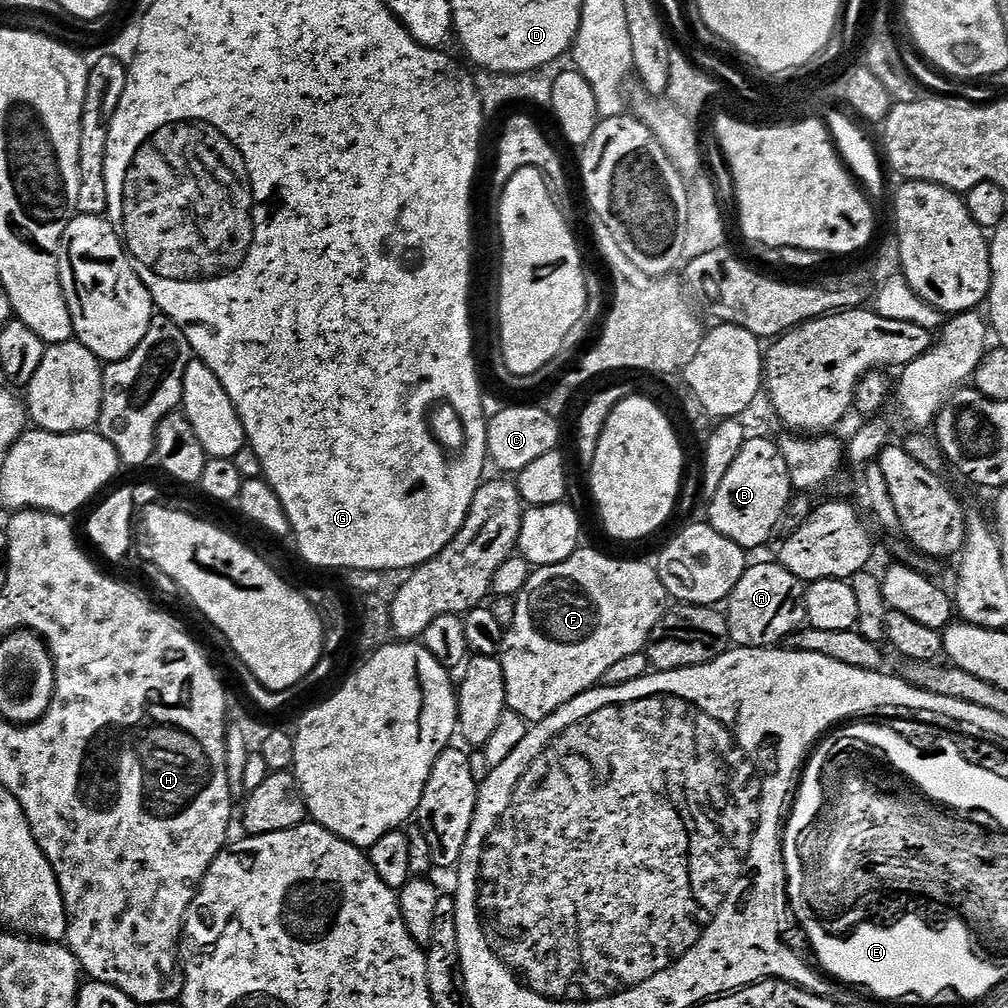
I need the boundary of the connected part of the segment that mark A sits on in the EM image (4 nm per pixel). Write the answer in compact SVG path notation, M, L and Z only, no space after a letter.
M779 562L753 563L742 574L726 601L728 634L733 645L741 648L771 648L787 641L805 623L805 581L798 579Z

